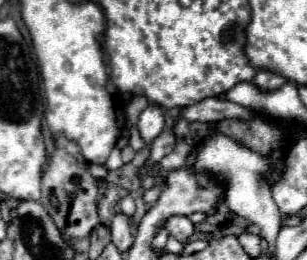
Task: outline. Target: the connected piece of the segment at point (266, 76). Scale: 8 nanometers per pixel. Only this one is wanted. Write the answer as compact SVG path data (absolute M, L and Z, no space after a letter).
M259 70L257 76L253 78L253 84L261 90L261 92L273 92L279 90L285 84L285 78L269 72L269 70Z

